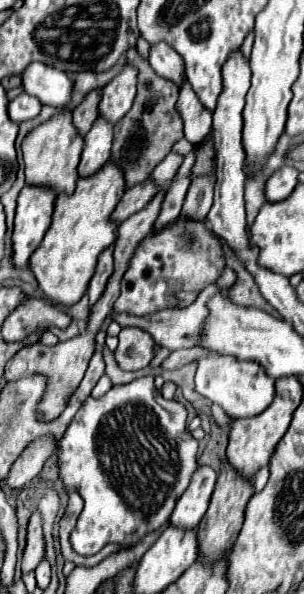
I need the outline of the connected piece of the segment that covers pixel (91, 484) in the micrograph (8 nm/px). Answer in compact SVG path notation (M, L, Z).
M152 375L134 379L128 385L116 385L100 399L88 397L66 429L58 455L64 487L68 491L78 489L84 499L84 511L70 537L73 549L80 555L90 556L90 551L100 551L108 543L132 547L146 533L162 527L198 467L196 453L198 441L186 431L186 409L176 401L166 401L154 387Z

